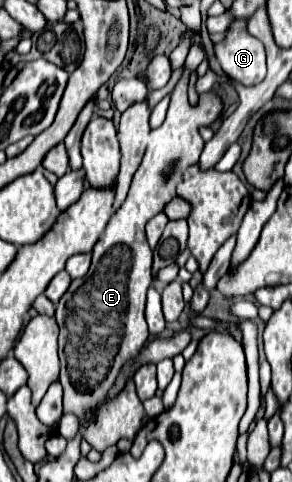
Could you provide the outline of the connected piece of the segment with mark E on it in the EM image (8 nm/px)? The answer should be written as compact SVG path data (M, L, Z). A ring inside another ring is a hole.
M192 46L184 62L182 78L172 92L166 120L158 130L150 132L150 142L142 164L134 174L128 198L122 208L112 214L102 238L96 242L86 278L74 278L66 294L55 304L54 318L60 331L58 354L63 413L74 412L82 420L86 408L102 408L98 410L98 418L84 430L84 440L98 452L114 446L120 438L134 440L142 428L144 408L132 380L112 402L106 402L106 397L124 362L134 358L148 340L144 304L146 290L152 284L152 250L146 242L144 226L176 196L176 184L182 180L180 168L198 162L204 148L198 126L210 126L222 114L222 102L212 92L202 94L198 106L188 104L188 80L202 60L202 48Z

